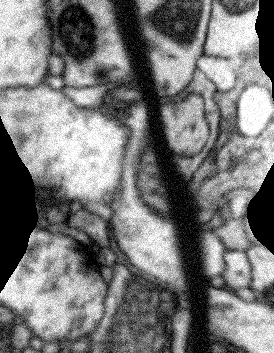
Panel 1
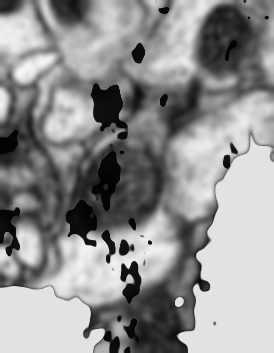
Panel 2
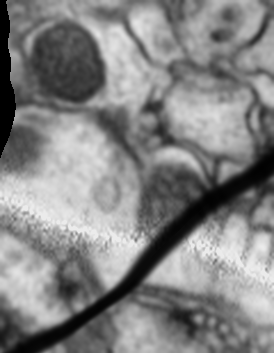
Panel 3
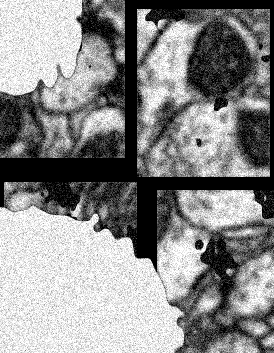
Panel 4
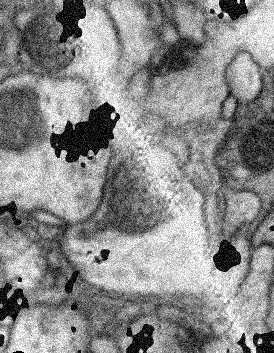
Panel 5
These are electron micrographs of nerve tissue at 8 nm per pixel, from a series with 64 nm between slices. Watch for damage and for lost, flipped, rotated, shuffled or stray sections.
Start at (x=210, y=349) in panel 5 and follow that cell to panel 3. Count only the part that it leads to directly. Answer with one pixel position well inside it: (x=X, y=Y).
(x=213, y=338)

